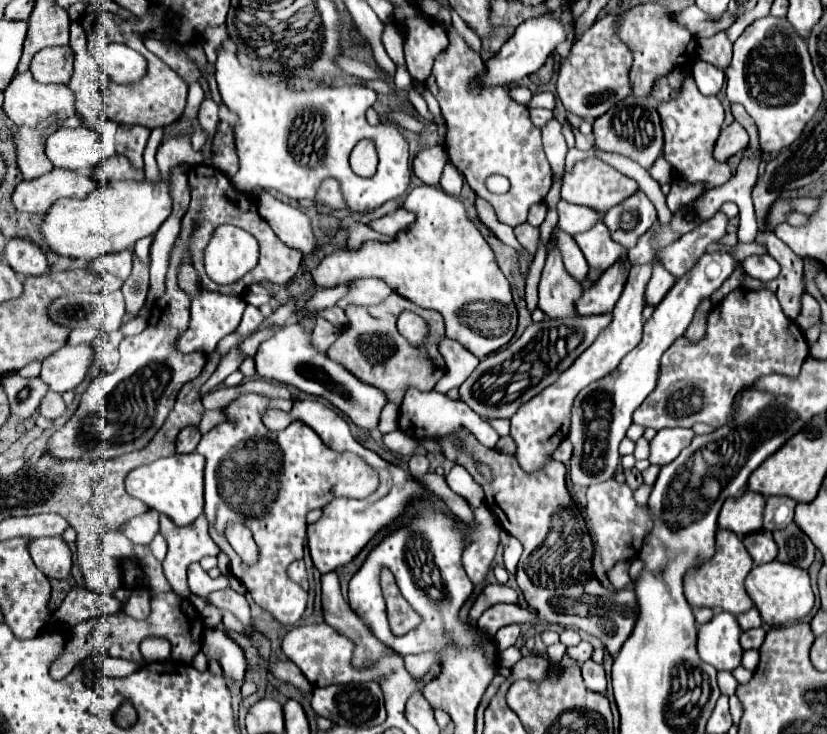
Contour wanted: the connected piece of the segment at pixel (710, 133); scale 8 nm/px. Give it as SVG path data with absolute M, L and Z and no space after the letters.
M688 77L682 85L682 93L674 101L666 101L658 105L658 113L664 129L664 159L674 167L680 179L686 183L702 183L704 191L720 187L728 179L732 179L730 163L720 163L714 157L714 145L720 135L720 127L724 123L724 107L716 97L706 97L698 91L692 77Z

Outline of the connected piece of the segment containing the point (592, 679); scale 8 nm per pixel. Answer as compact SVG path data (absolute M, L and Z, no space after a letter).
M588 659L582 665L582 677L584 677L584 683L590 691L606 693L606 673L600 663L594 663L592 659Z

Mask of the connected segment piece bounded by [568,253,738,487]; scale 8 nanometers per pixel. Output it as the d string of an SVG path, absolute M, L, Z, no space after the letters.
M706 253L698 265L668 291L668 295L654 307L652 317L644 323L644 337L620 363L620 367L608 377L594 381L574 401L572 409L572 427L568 439L574 445L574 453L570 459L570 479L574 485L588 487L592 483L606 481L614 475L620 455L618 445L624 439L628 427L632 425L632 413L640 407L640 403L654 391L660 371L660 359L664 351L686 333L692 315L698 303L704 297L710 297L732 273L736 267L736 259L728 253Z

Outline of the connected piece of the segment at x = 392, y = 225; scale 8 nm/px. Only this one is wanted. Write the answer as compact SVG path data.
M398 209L398 211L394 211L394 213L384 215L384 217L370 219L368 225L370 225L374 231L380 231L380 233L398 233L400 229L410 227L414 221L416 221L416 215L412 215L412 211Z

